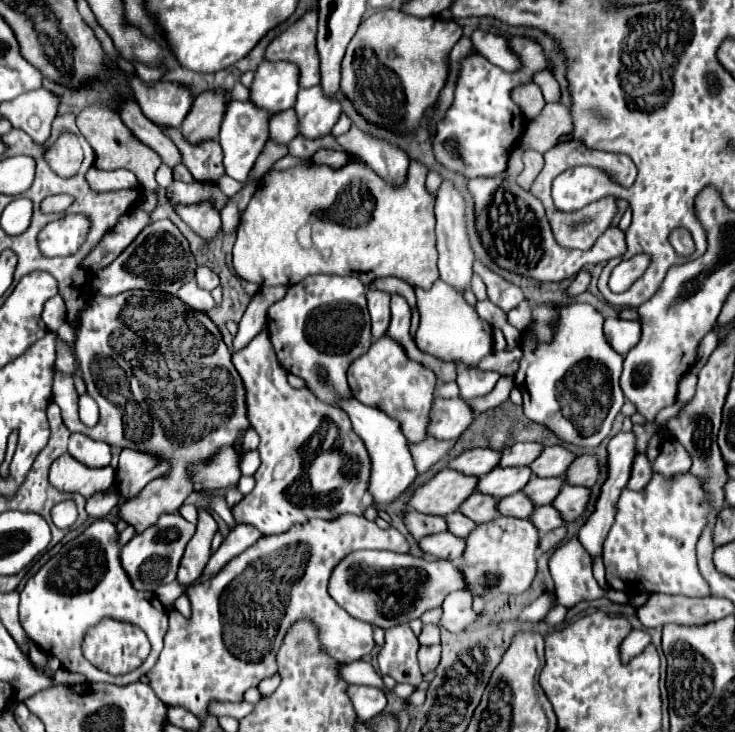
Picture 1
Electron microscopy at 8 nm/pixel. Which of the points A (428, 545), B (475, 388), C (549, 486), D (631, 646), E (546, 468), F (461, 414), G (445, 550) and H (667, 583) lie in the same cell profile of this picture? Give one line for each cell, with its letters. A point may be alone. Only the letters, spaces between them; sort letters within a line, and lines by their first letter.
A G
B
C
D
E
F
H

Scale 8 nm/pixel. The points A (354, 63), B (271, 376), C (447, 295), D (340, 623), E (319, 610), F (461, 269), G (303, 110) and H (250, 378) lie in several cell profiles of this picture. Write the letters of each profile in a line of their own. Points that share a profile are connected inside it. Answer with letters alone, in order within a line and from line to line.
A
B H
C
D E
F
G

